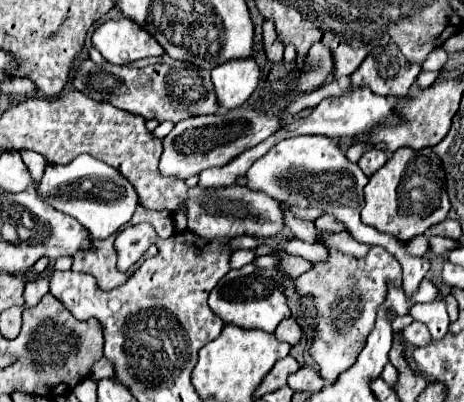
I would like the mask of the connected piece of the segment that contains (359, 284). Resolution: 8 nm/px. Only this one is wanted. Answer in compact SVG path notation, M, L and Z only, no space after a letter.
M375 247L363 259L329 251L329 259L325 263L315 263L313 271L297 277L297 293L315 297L317 313L311 357L319 363L325 379L335 381L339 373L347 371L355 363L375 325L377 311L387 299L389 283L401 287L401 265L395 257L381 257L375 263Z

